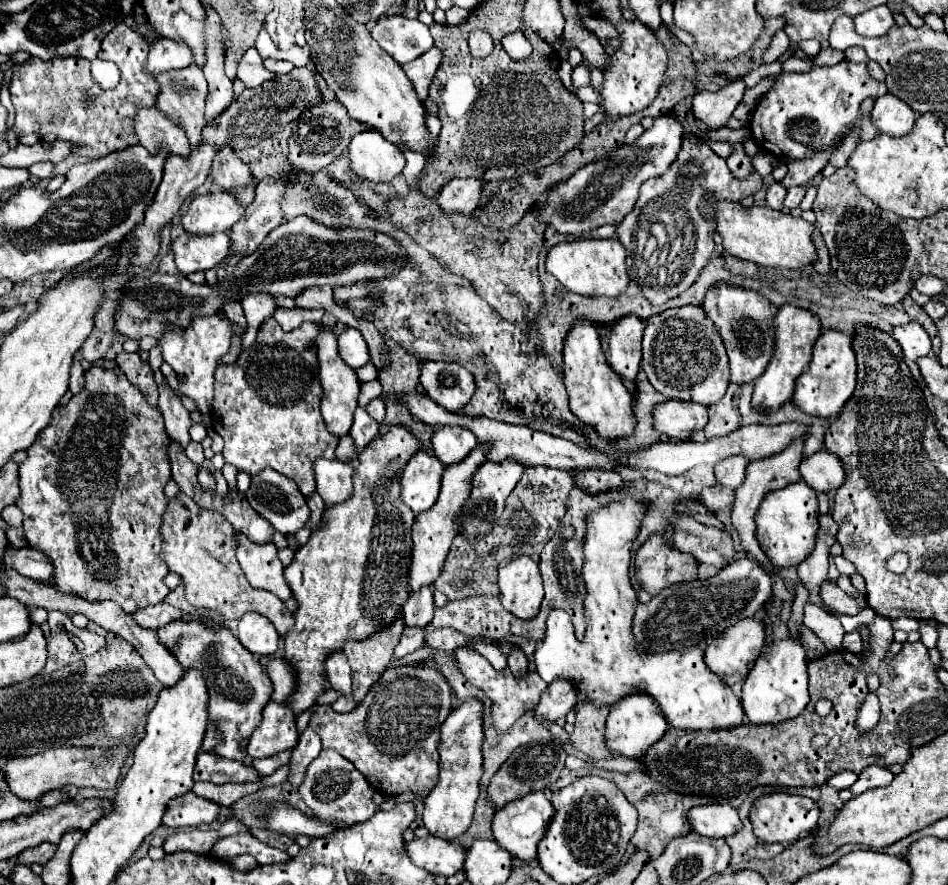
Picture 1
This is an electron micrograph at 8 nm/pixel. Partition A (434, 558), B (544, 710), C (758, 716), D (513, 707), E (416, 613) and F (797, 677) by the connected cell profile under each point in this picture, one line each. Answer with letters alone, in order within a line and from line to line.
A
B
C F
D
E

